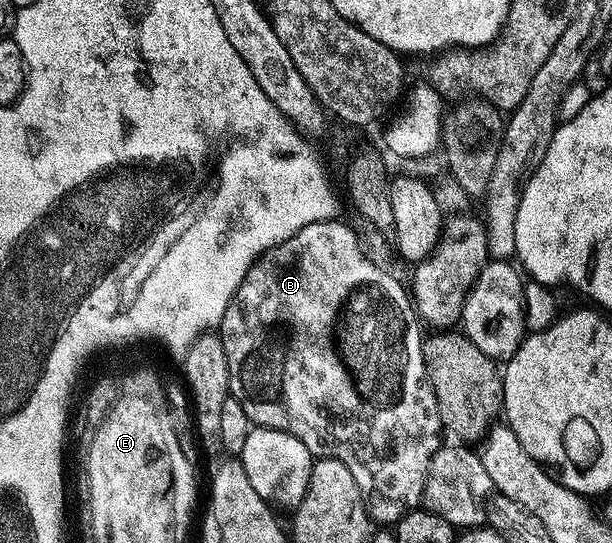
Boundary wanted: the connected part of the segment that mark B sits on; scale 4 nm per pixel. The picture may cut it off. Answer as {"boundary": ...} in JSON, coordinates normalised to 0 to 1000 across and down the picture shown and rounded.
{"boundary":[[[557,403],[542,407],[516,407],[495,418],[475,440],[456,448],[446,459],[438,459],[415,481],[404,499],[397,521],[384,536],[371,573],[358,600],[358,619],[364,632],[364,646],[371,654],[371,683],[374,685],[374,720],[379,731],[397,742],[397,757],[404,757],[415,785],[435,790],[454,790],[464,797],[482,801],[505,825],[513,843],[539,842],[554,845],[580,875],[580,890],[587,890],[590,917],[596,921],[596,936],[603,941],[605,961],[623,971],[642,971],[668,943],[690,928],[694,908],[694,886],[701,878],[706,842],[711,838],[717,810],[714,796],[722,796],[721,766],[711,735],[711,720],[701,703],[701,692],[691,669],[690,593],[672,552],[670,541],[627,495],[614,488],[596,468],[583,429],[570,414],[562,414]]]}

